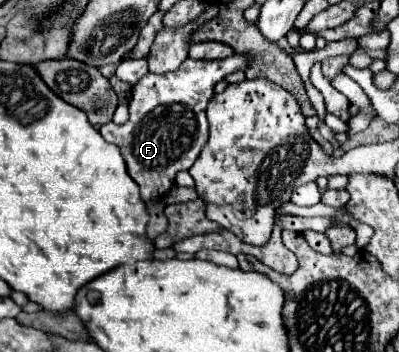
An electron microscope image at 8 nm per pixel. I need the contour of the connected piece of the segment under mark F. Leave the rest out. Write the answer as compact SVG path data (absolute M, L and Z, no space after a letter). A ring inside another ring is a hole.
M232 54L226 60L186 60L178 70L168 74L148 72L132 88L130 118L126 124L104 124L100 134L106 142L116 144L128 166L130 178L140 186L144 202L162 198L180 170L188 170L208 140L206 106L214 86L232 72L244 72L250 66L250 54Z

